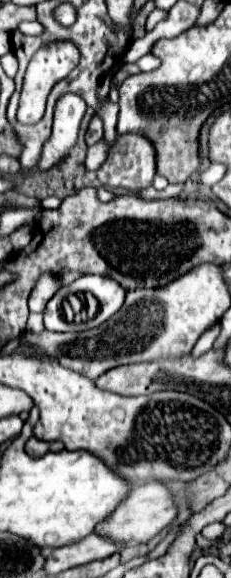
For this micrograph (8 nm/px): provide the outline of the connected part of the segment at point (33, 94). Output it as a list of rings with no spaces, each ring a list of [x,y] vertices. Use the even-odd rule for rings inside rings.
[[[55,41],[55,43],[49,43],[45,47],[41,47],[41,51],[37,51],[27,67],[27,73],[25,73],[25,79],[23,79],[23,89],[21,89],[21,99],[19,99],[19,113],[17,113],[17,119],[21,123],[37,123],[41,117],[43,117],[43,111],[45,111],[45,99],[51,91],[51,87],[63,79],[69,71],[73,71],[73,67],[77,65],[77,59],[79,59],[79,53],[77,53],[77,47],[71,43],[71,41]]]

